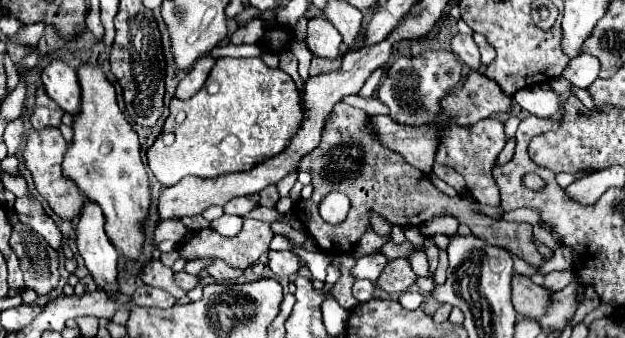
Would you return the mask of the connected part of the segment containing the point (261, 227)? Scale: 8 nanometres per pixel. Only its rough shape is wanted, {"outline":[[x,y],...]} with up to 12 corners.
{"outline":[[245,219],[235,237],[213,229],[193,231],[173,251],[161,253],[171,267],[213,257],[247,269],[269,251],[267,221]]}

